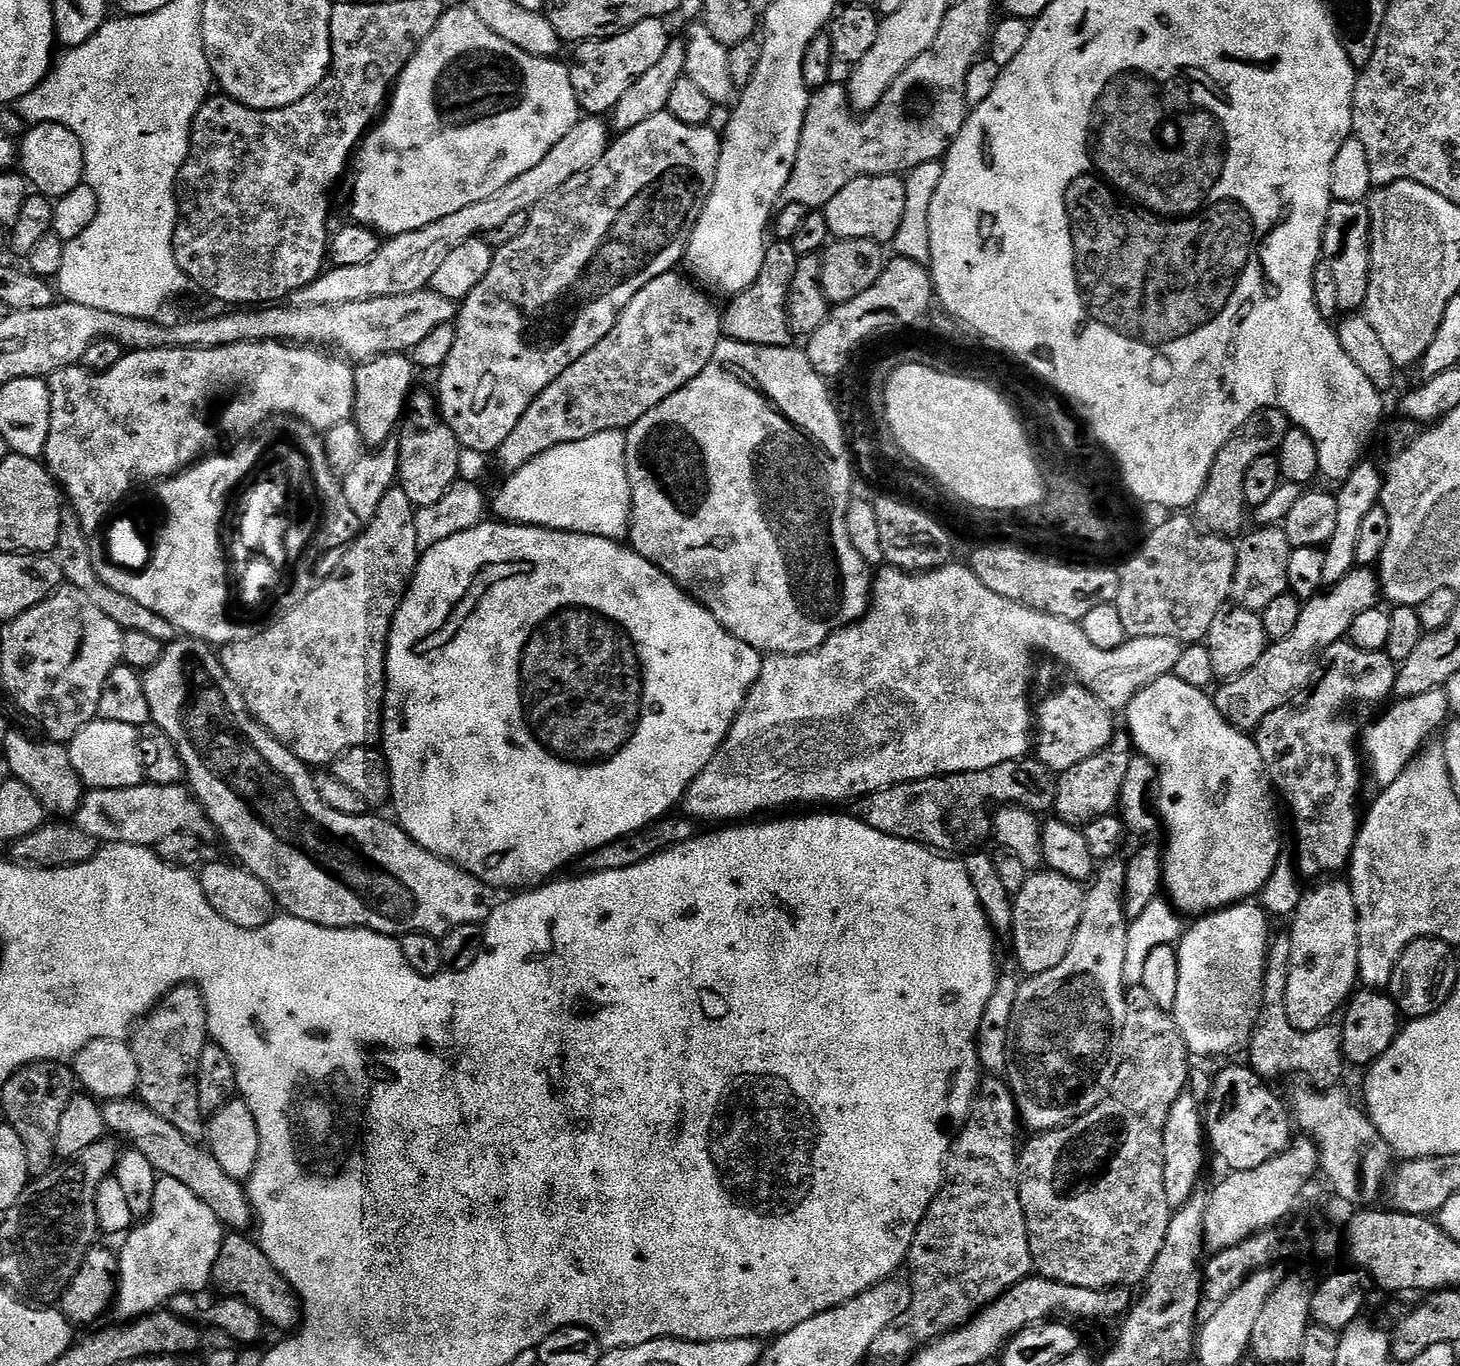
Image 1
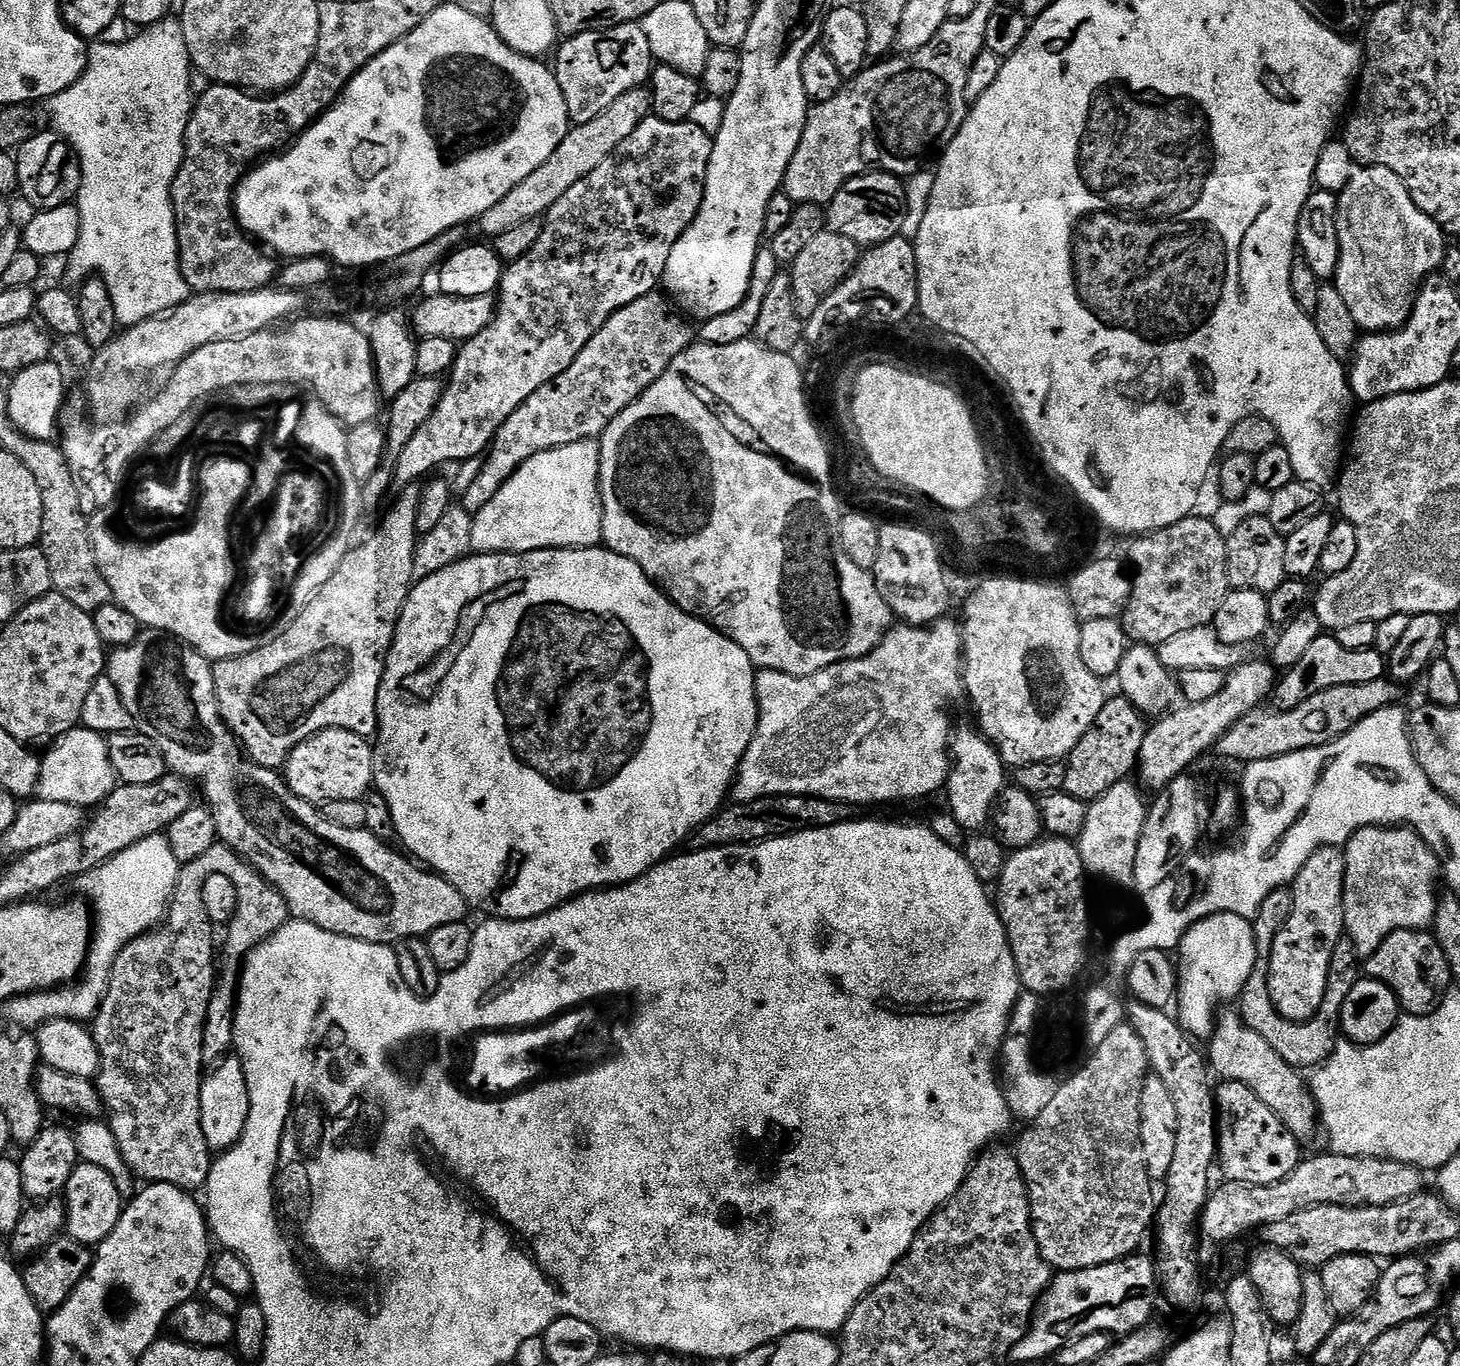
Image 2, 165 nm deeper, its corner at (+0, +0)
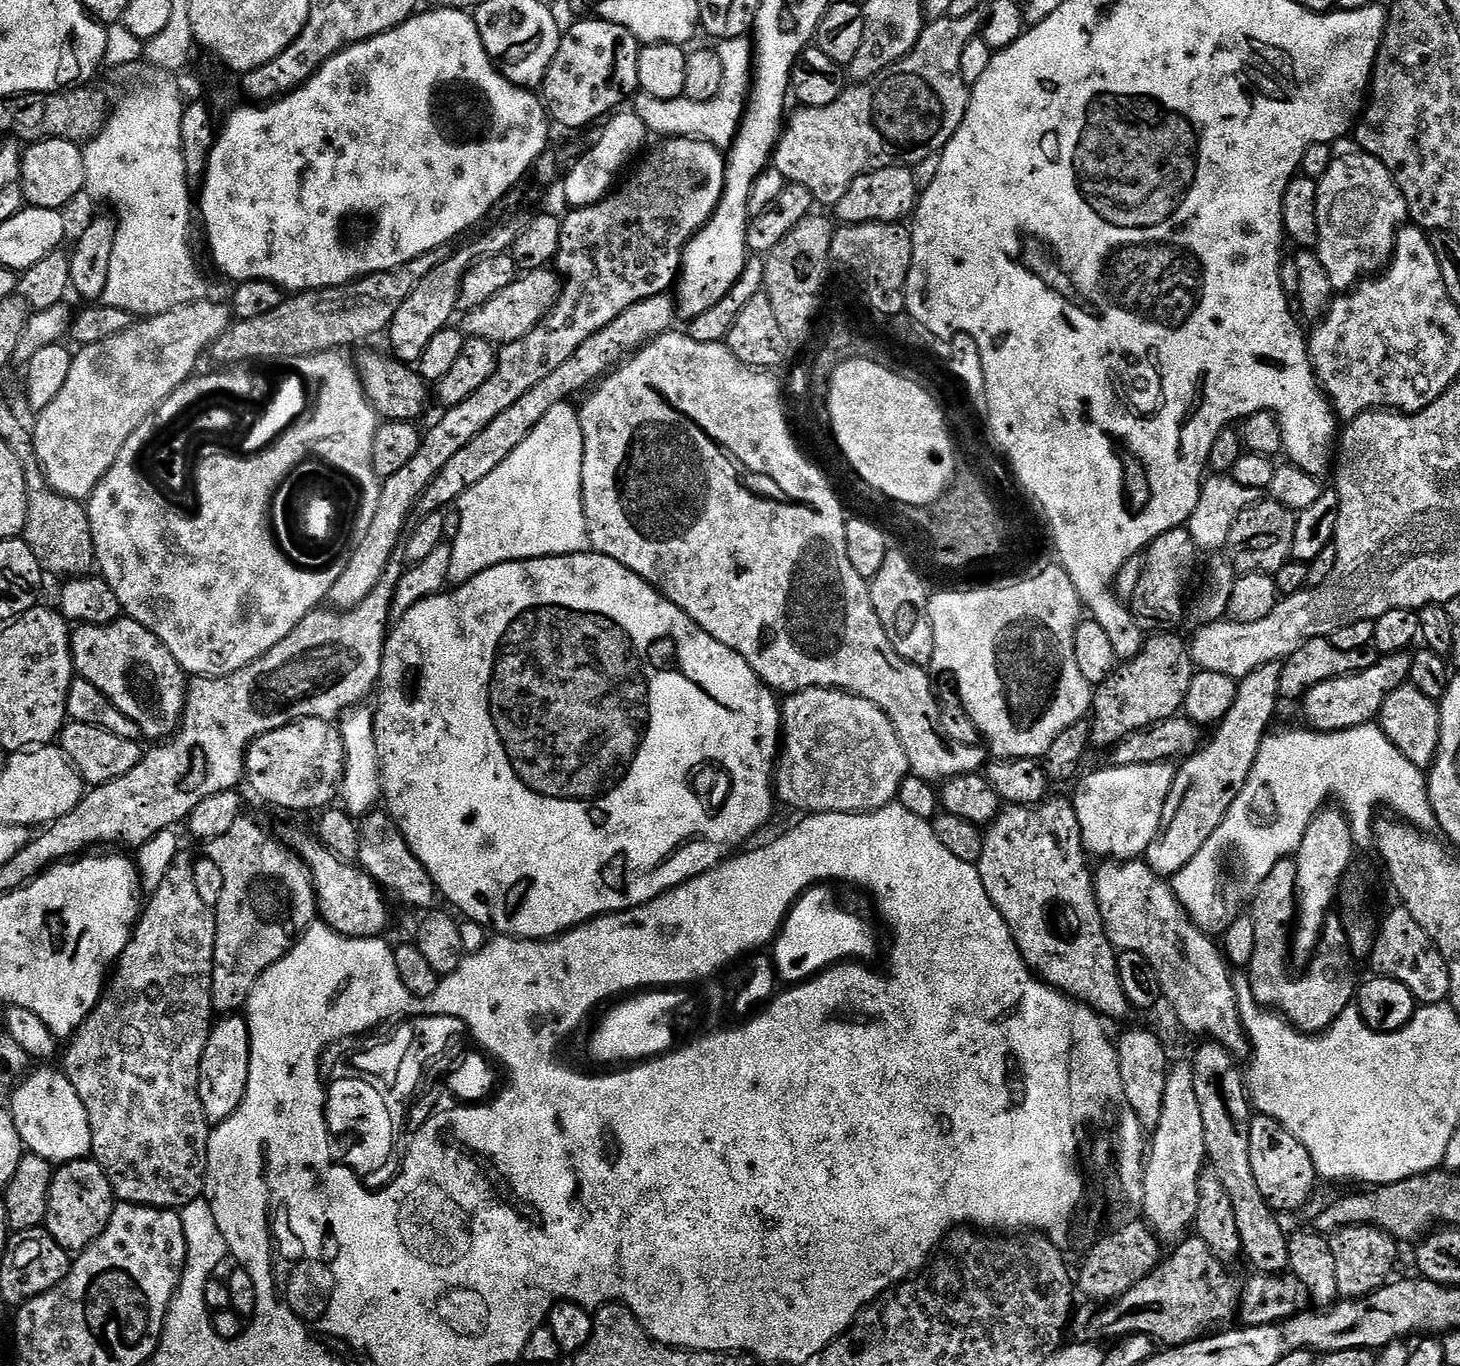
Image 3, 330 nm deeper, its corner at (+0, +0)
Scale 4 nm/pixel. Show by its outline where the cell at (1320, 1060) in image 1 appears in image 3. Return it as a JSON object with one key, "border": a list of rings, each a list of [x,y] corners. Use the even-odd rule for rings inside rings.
{"border":[[[1289,858],[1278,861],[1262,883],[1255,885],[1256,897],[1250,909],[1254,924],[1254,954],[1246,967],[1246,988],[1260,1007],[1283,1016],[1296,1031],[1319,1034],[1339,1018],[1342,1010],[1353,1007],[1358,991],[1356,964],[1341,917],[1332,914],[1324,923],[1324,933],[1320,935],[1315,956],[1301,971],[1304,972],[1301,976],[1292,976],[1290,929],[1296,914],[1297,878],[1296,861]]]}

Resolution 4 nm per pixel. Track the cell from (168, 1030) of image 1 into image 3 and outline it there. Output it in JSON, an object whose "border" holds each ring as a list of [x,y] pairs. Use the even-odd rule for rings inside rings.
{"border":[[[187,850],[176,853],[174,862],[170,862],[170,870],[166,870],[166,878],[151,893],[152,900],[143,905],[139,920],[132,929],[132,940],[120,959],[114,965],[114,975],[105,987],[104,995],[96,1004],[95,1010],[84,1019],[84,1024],[71,1037],[68,1053],[64,1056],[62,1071],[70,1078],[74,1090],[78,1090],[78,1098],[82,1098],[82,1106],[86,1106],[86,1118],[90,1118],[90,1134],[92,1135],[91,1159],[102,1166],[106,1178],[112,1187],[113,1197],[125,1204],[141,1204],[147,1208],[184,1209],[185,1206],[203,1197],[204,1179],[206,1178],[206,1162],[208,1161],[208,1133],[210,1125],[202,1110],[200,1097],[200,1063],[206,1050],[208,1035],[212,1033],[214,1013],[212,1010],[212,971],[214,970],[214,946],[216,945],[216,913],[213,908],[202,902],[198,890],[194,887],[194,856]]]}

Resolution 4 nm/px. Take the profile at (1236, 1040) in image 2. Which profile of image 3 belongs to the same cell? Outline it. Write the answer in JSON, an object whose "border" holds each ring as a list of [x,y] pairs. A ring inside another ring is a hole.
{"border":[[[1140,858],[1123,862],[1104,862],[1094,872],[1094,887],[1096,889],[1096,901],[1102,914],[1104,929],[1108,935],[1108,941],[1113,948],[1120,952],[1133,952],[1142,954],[1150,966],[1154,966],[1154,974],[1158,974],[1158,982],[1162,986],[1162,1000],[1172,1007],[1176,1020],[1188,1032],[1200,1036],[1203,1032],[1209,1032],[1211,1039],[1221,1044],[1226,1051],[1237,1058],[1249,1055],[1248,1035],[1240,1021],[1240,1011],[1236,1005],[1237,987],[1232,986],[1232,980],[1228,974],[1229,965],[1222,955],[1211,935],[1201,932],[1186,914],[1186,910],[1178,902],[1178,898],[1172,892],[1172,885],[1163,876],[1155,876],[1150,866]]]}

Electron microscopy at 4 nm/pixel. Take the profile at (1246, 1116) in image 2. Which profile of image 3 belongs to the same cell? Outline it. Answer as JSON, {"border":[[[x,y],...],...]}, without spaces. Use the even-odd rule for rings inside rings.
{"border":[[[1259,1114],[1253,1115],[1250,1126],[1250,1167],[1254,1169],[1254,1179],[1258,1182],[1258,1190],[1262,1190],[1262,1198],[1277,1214],[1298,1211],[1318,1185],[1316,1167],[1306,1146],[1302,1146],[1302,1142],[1281,1124]]]}

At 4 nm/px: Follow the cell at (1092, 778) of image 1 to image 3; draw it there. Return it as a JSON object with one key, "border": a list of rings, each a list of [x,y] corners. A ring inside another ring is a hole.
{"border":[[[1158,632],[1149,635],[1144,641],[1144,649],[1135,658],[1123,661],[1107,680],[1095,685],[1090,709],[1092,744],[1104,750],[1111,750],[1130,734],[1148,728],[1151,724],[1161,724],[1163,720],[1177,715],[1183,709],[1186,690],[1190,690],[1193,671],[1192,653],[1187,639],[1183,640],[1176,632]]]}

